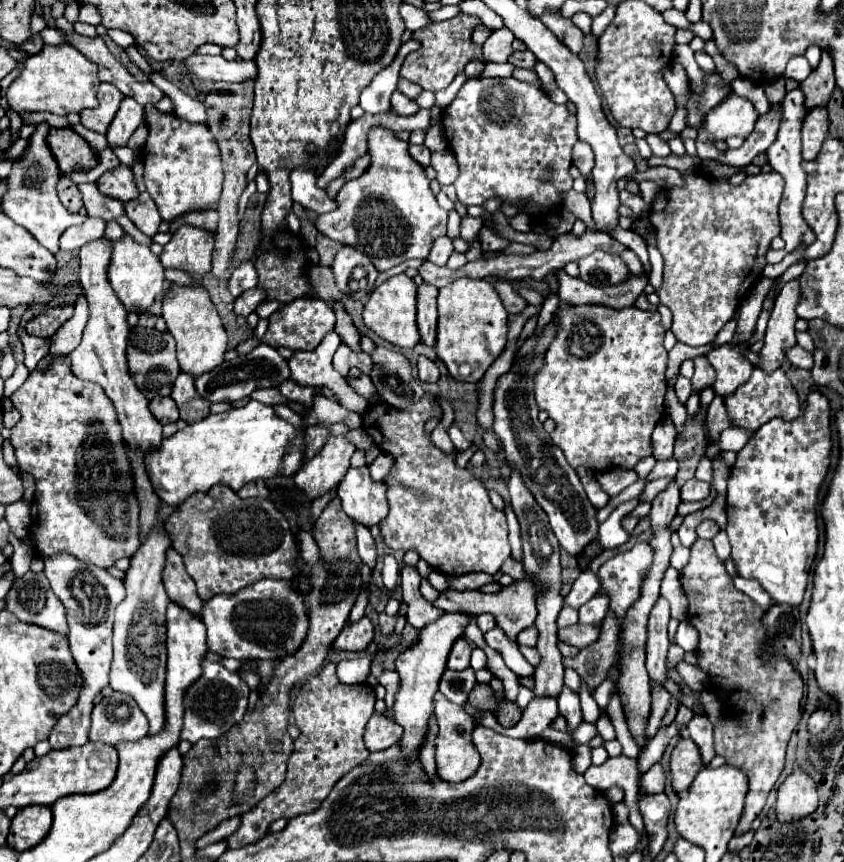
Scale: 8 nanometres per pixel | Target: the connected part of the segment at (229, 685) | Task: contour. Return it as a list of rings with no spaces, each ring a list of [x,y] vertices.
[[[204,660],[200,678],[184,692],[184,726],[180,738],[192,744],[202,738],[220,738],[232,726],[242,722],[242,716],[248,706],[248,696],[250,688],[236,672],[228,672],[218,662]]]

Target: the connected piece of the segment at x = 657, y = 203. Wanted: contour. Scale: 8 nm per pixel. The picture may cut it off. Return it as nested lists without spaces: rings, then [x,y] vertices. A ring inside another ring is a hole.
[[[684,172],[686,176],[686,186],[684,188],[666,188],[658,194],[658,198],[652,204],[652,212],[650,212],[650,224],[654,226],[656,238],[658,238],[658,250],[664,258],[664,284],[662,288],[656,292],[660,302],[666,304],[672,310],[672,332],[676,334],[678,342],[684,342],[688,346],[704,346],[714,342],[716,334],[722,330],[722,326],[732,318],[738,302],[748,294],[748,290],[754,286],[754,282],[760,278],[762,268],[766,266],[766,252],[770,248],[770,242],[774,236],[780,234],[780,222],[778,222],[778,204],[782,198],[782,190],[784,190],[784,178],[780,178],[780,174],[754,174],[754,176],[746,176],[746,180],[740,186],[730,186],[726,180],[704,180],[698,172]]]

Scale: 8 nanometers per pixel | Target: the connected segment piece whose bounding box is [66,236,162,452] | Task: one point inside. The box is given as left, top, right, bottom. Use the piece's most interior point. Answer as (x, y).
(101, 357)

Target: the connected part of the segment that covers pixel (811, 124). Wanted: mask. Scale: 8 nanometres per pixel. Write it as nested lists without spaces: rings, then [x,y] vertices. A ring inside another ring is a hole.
[[[812,108],[802,122],[802,158],[804,160],[816,158],[826,136],[828,136],[826,108]]]

